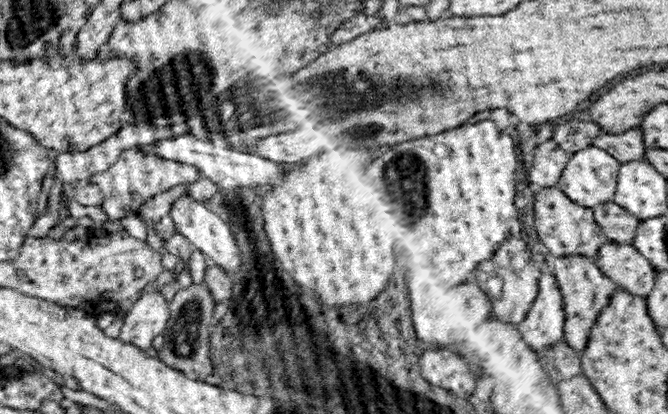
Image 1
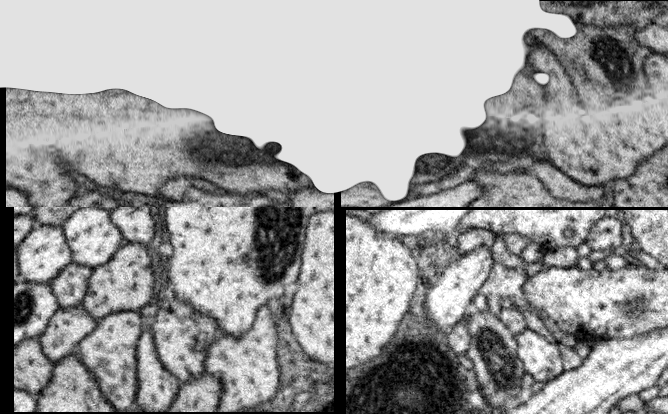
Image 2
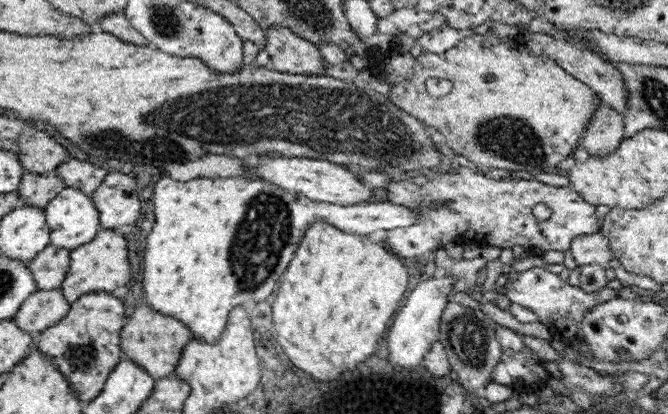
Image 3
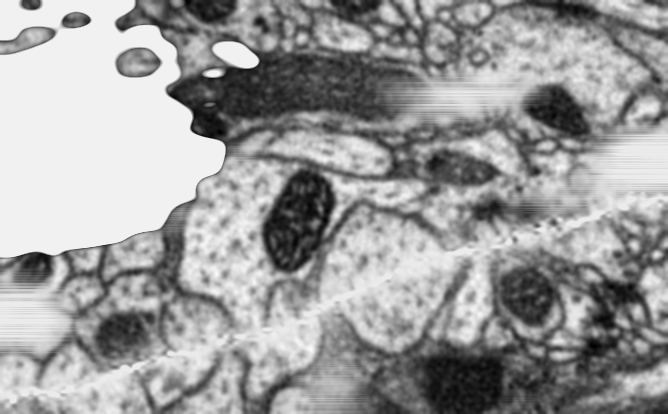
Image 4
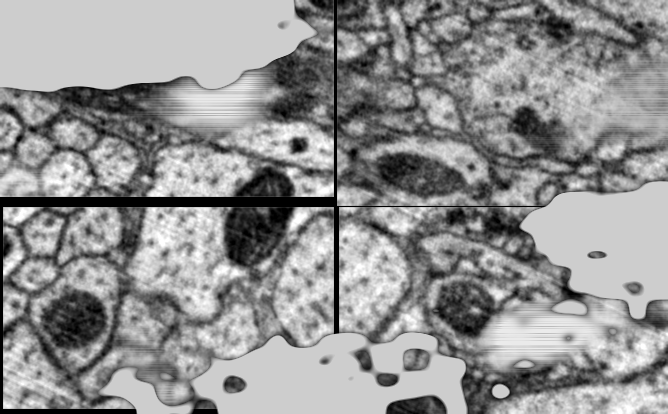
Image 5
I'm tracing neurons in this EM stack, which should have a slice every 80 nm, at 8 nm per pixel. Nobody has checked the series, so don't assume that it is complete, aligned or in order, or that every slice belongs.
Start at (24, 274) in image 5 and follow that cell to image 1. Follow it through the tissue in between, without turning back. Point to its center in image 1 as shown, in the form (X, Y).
(622, 263)

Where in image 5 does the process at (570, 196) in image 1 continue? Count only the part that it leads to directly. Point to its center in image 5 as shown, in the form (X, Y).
(67, 178)

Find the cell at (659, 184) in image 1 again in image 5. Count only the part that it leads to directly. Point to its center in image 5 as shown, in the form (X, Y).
(17, 192)

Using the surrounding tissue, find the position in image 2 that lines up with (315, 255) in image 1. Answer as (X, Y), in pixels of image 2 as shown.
(365, 306)

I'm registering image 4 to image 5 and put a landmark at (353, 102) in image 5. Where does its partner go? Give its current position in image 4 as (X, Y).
(380, 99)

